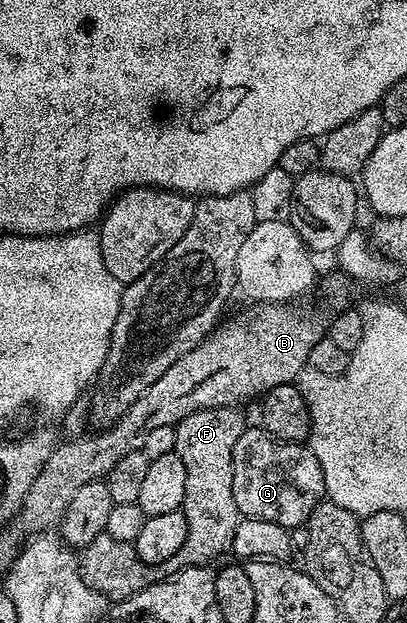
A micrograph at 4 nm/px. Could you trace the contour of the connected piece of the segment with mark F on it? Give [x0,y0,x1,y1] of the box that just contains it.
[79,406,247,603]

